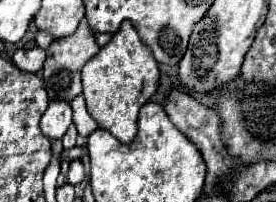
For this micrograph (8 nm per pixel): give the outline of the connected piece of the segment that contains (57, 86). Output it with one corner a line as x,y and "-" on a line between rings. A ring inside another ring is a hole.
84,19
76,33
68,35
68,37
60,37
54,39
52,45
46,49
46,63
42,69
44,75
44,89
48,91
50,99
62,99
62,101
72,101
74,97
78,97
82,93
82,83
80,83
80,69
84,67
86,61
92,59
92,55
96,55
100,51
96,39
94,39
94,31
90,29
88,21

